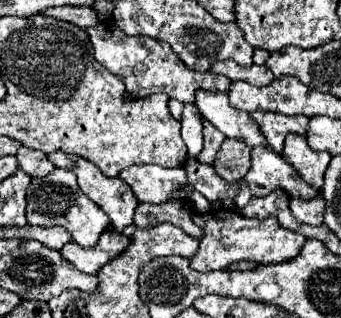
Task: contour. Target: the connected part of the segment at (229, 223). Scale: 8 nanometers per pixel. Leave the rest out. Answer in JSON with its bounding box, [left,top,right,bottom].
[190,208,306,272]

